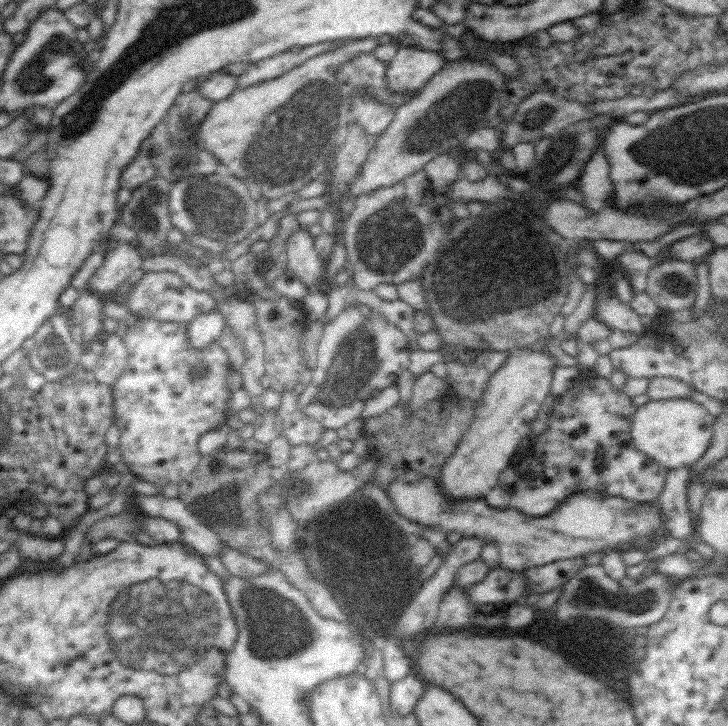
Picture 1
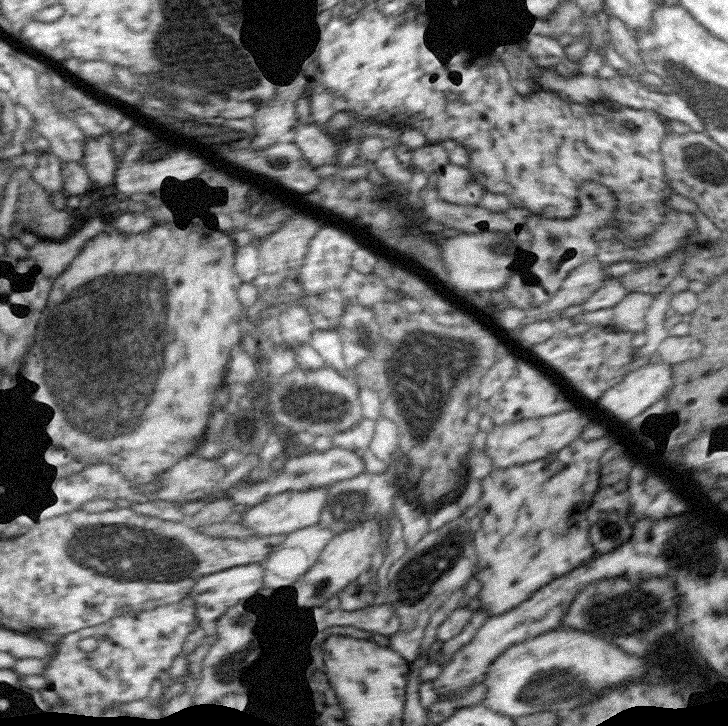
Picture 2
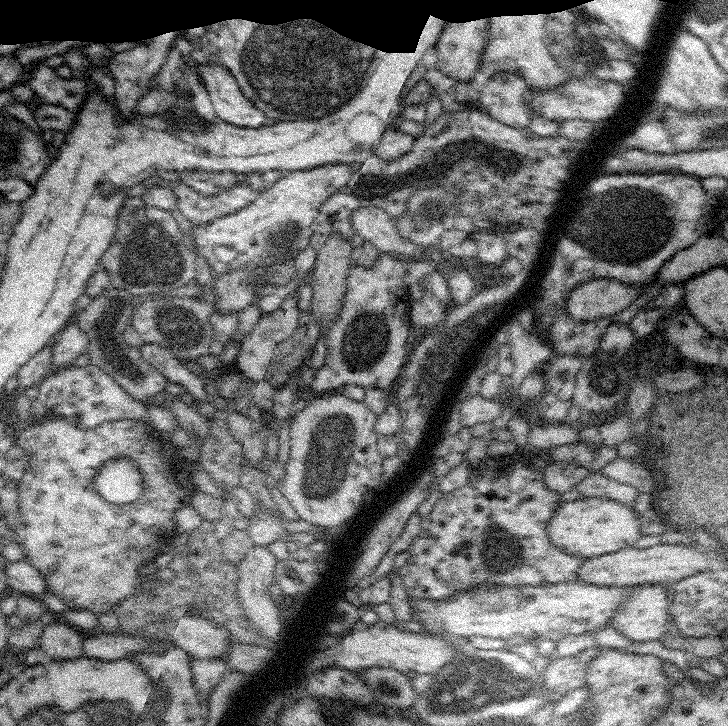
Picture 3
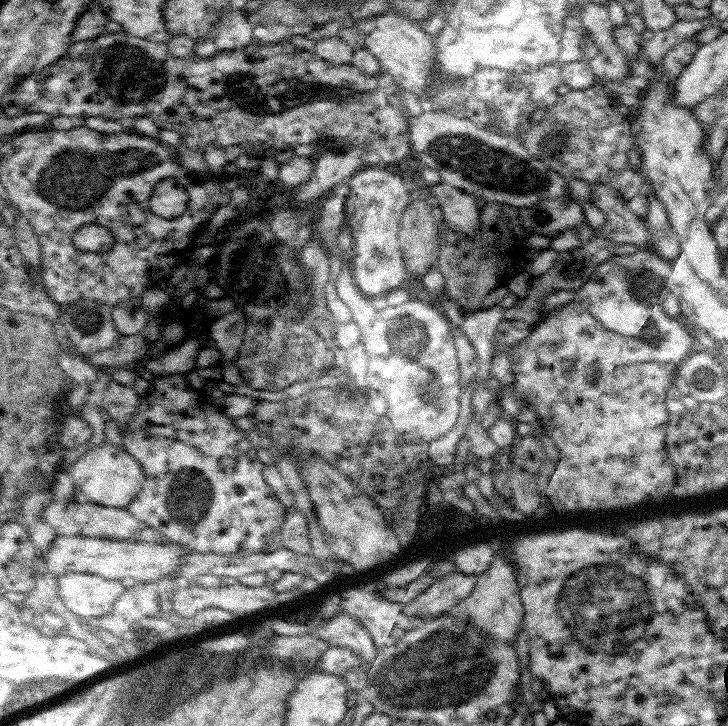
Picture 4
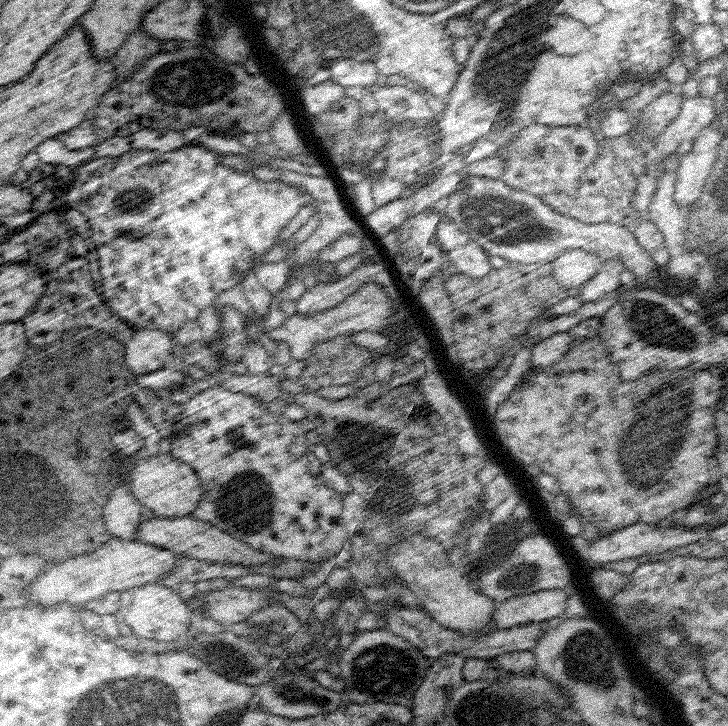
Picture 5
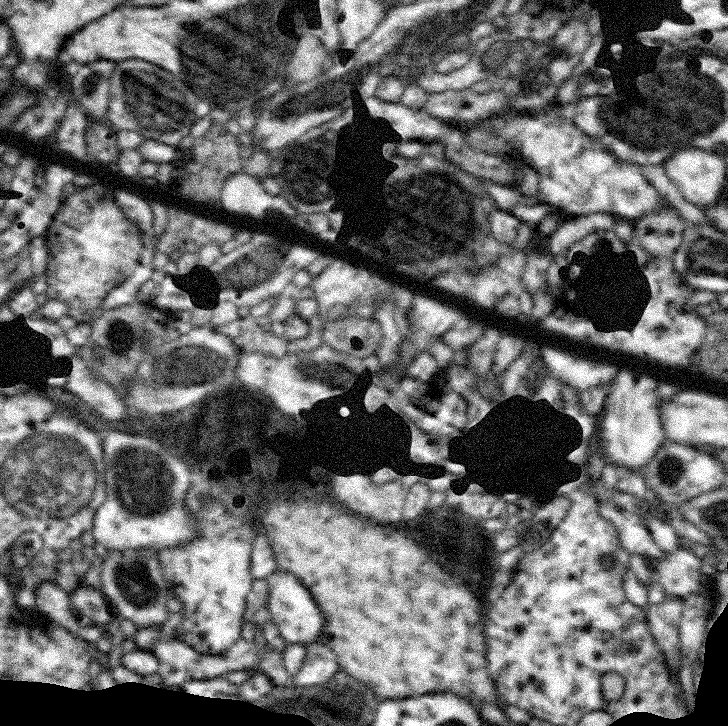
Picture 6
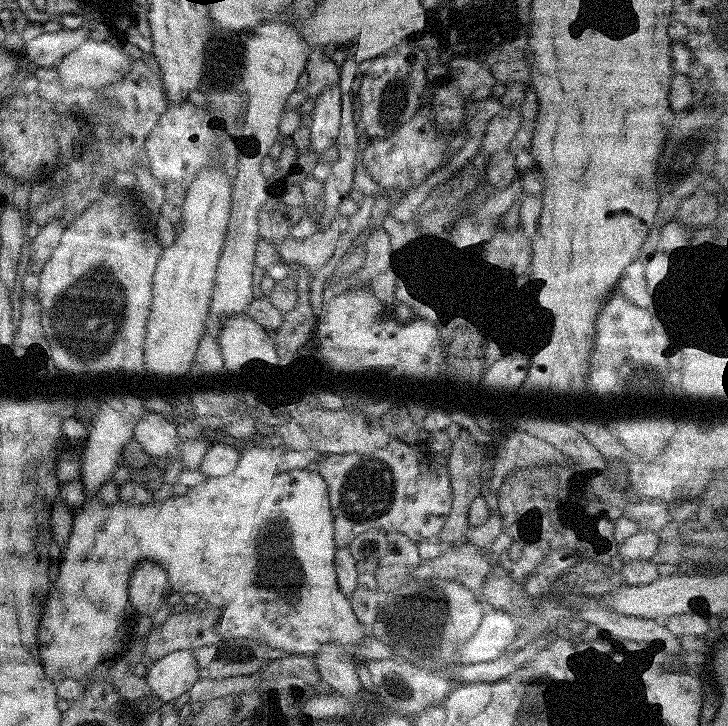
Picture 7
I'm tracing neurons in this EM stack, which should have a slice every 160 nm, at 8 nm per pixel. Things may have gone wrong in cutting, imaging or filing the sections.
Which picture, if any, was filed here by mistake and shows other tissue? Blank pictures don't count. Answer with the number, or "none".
7

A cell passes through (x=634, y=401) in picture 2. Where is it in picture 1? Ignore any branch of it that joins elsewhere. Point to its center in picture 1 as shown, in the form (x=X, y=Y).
(x=675, y=433)

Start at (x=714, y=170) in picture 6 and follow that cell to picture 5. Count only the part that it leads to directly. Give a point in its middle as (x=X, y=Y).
(x=6, y=295)

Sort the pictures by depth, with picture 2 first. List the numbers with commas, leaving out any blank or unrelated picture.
2, 5, 4, 3, 1, 6

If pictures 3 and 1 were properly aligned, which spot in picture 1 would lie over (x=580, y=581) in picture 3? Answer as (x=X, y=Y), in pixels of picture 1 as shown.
(x=669, y=502)

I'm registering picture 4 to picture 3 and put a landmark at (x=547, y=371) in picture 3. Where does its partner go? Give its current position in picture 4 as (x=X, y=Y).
(x=153, y=299)

